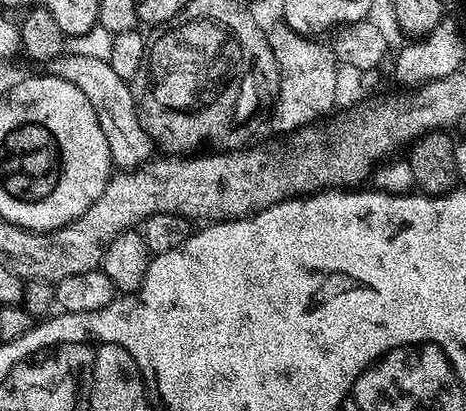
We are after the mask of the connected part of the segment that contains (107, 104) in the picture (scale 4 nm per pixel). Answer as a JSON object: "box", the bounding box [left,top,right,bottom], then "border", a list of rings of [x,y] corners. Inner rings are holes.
{"box":[48,54,155,169],"border":[[[63,54],[49,61],[48,72],[49,75],[64,78],[64,82],[72,82],[76,90],[84,90],[84,98],[92,102],[100,130],[104,130],[104,138],[108,138],[108,150],[115,169],[140,168],[151,159],[155,147],[138,117],[135,93],[132,88],[130,92],[131,85],[120,78],[116,70],[112,70],[109,60],[88,58],[84,54]]]}

